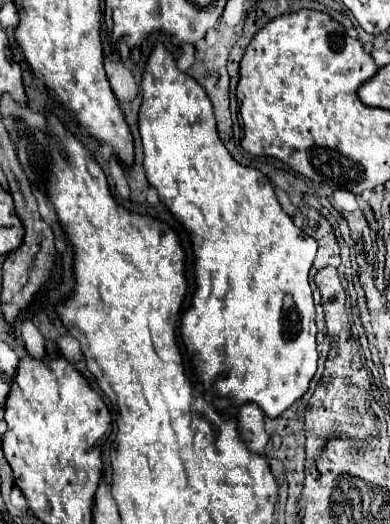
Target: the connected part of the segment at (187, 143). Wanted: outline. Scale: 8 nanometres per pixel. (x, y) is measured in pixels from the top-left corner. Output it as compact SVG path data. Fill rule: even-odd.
M156 42L146 64L142 70L142 104L140 104L140 112L138 112L138 126L140 126L140 136L142 136L142 146L144 146L144 170L146 170L146 178L148 182L158 190L160 200L168 206L168 210L182 222L182 226L190 232L192 238L192 248L194 248L194 274L196 274L196 292L192 296L192 304L190 310L184 312L182 316L182 340L188 348L188 352L192 354L194 360L194 368L196 368L196 376L200 378L200 382L216 392L218 396L230 396L236 400L236 404L244 404L244 402L256 402L260 406L260 410L270 416L276 418L280 416L290 404L294 404L298 398L302 398L310 386L310 380L316 374L316 360L318 360L318 352L316 352L316 324L314 324L314 302L312 302L312 288L308 282L308 272L312 268L318 244L316 240L312 240L312 236L308 236L304 230L300 230L292 218L282 210L274 188L270 184L270 180L256 168L248 168L248 166L240 166L230 152L226 150L226 146L222 144L218 132L216 132L216 120L214 120L214 112L212 112L212 102L208 98L208 94L204 92L204 88L200 86L198 80L194 80L192 76L180 72L176 68L176 60L172 56L172 52L162 44ZM284 294L292 294L294 302L296 302L296 312L284 312L282 308L282 298Z

